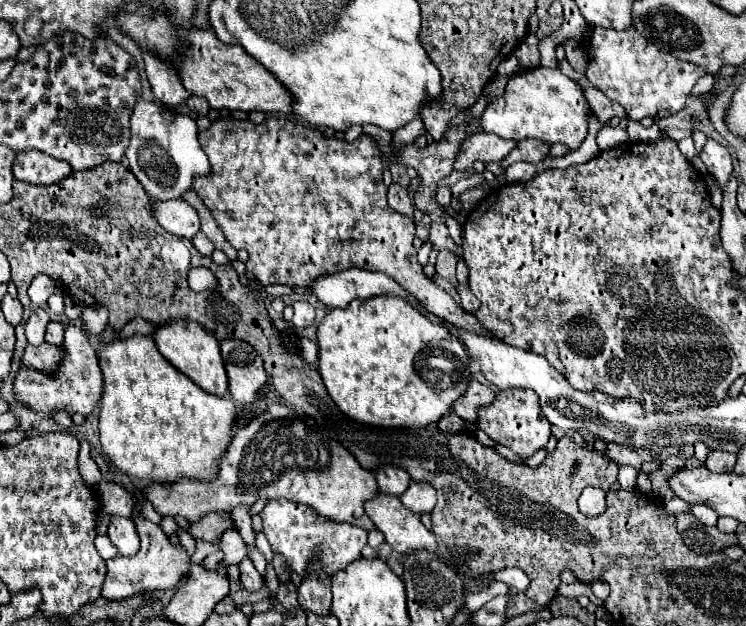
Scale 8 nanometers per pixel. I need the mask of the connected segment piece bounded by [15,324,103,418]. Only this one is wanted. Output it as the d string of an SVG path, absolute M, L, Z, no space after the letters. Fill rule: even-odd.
M69 324L65 328L63 348L67 354L65 354L59 370L53 376L43 374L43 372L35 372L35 370L23 366L15 378L17 398L23 404L27 404L29 408L33 408L37 414L41 414L43 418L53 418L55 410L63 410L67 414L89 416L97 408L97 402L101 398L101 386L103 386L101 368L97 362L97 354L91 348L83 328Z

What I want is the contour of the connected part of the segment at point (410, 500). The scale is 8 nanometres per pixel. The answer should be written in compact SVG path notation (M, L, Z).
M411 482L409 490L401 496L401 502L405 508L409 508L415 514L425 514L435 508L437 496L431 484L425 482Z

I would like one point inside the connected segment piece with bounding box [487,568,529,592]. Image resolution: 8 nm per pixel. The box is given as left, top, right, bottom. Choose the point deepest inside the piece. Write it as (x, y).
(513, 576)

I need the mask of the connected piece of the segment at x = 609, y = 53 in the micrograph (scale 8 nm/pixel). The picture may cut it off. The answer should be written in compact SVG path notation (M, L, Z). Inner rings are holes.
M593 28L591 30L591 40L587 40L583 44L583 48L589 54L587 78L607 98L619 102L627 110L627 114L629 114L631 120L641 120L645 116L657 116L663 110L667 110L667 112L679 112L685 106L685 102L687 102L687 98L689 98L691 88L695 86L695 82L701 76L707 74L705 68L699 68L697 64L673 58L667 52L659 50L655 44L651 44L649 40L645 40L635 28L627 28L623 32L619 32L619 30L607 30L607 28Z

